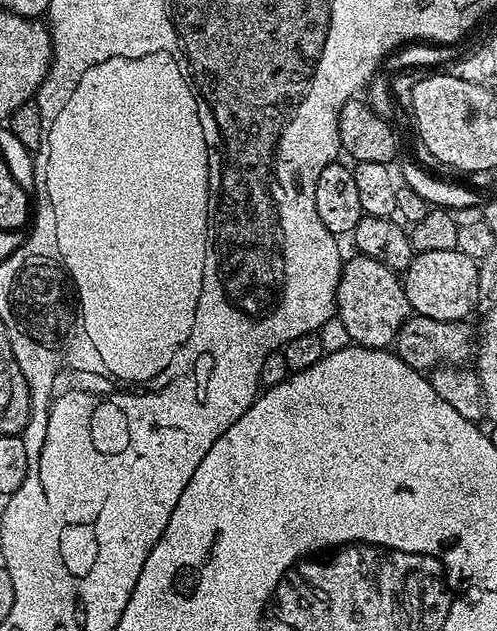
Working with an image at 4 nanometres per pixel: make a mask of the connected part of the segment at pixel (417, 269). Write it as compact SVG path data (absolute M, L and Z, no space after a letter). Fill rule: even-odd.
M439 249L437 253L417 252L404 272L404 286L411 312L415 315L432 317L441 323L456 323L465 320L466 314L473 309L474 302L479 302L480 299L477 285L478 266L475 259L459 250Z

